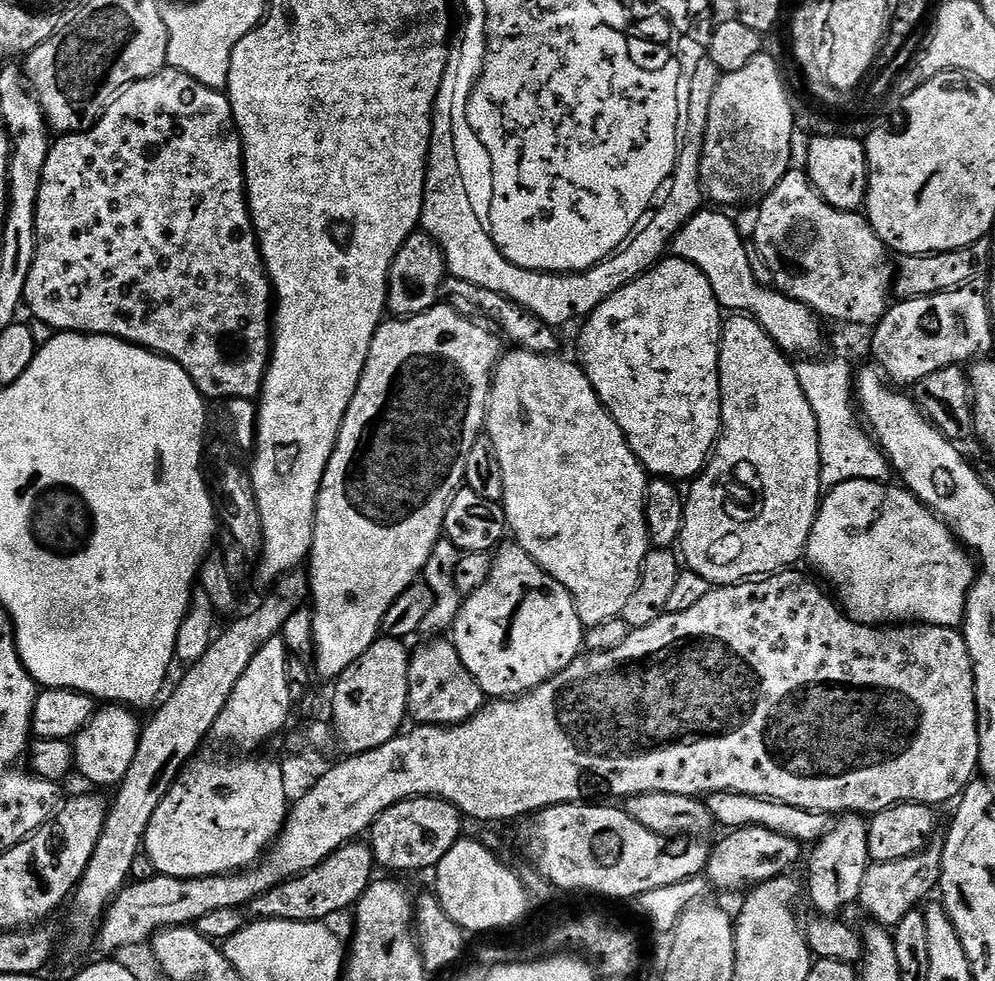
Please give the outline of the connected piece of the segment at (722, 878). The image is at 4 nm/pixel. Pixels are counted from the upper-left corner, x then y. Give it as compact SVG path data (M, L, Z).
M762 826L749 828L733 828L721 844L712 844L708 853L706 877L713 889L721 888L724 892L732 892L735 888L751 889L767 880L774 880L785 875L796 864L802 852L802 845L786 834L776 834Z

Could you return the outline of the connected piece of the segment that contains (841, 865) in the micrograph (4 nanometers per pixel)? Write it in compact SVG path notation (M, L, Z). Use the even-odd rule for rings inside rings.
M860 814L841 815L839 819L833 823L832 827L829 828L828 833L824 835L821 840L816 841L814 847L811 849L811 852L812 857L810 857L808 860L808 888L806 884L806 896L809 896L809 898L812 899L812 904L817 908L818 911L816 912L819 913L821 917L839 917L841 915L839 912L842 911L843 908L848 908L851 906L851 904L855 905L860 899L860 887L862 886L862 878L866 878L866 870L868 869L870 863L868 858L868 820Z

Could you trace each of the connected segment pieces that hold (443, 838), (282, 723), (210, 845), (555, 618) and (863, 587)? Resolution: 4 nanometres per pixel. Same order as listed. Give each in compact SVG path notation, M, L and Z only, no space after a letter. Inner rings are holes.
M415 796L412 800L403 800L390 806L372 823L370 829L370 845L375 863L381 869L389 868L392 871L389 873L392 874L420 872L423 868L435 869L436 864L442 862L442 858L446 858L450 849L461 840L460 820L462 821L462 813L449 800L437 800L434 796Z
M283 635L270 638L270 642L266 642L266 646L262 646L254 658L250 658L250 666L246 666L242 678L238 678L238 686L234 686L230 702L226 702L222 714L218 714L214 722L211 734L213 741L221 740L244 752L252 752L287 726L294 695L291 690L292 678L288 676L290 651L284 645L284 639Z
M193 758L184 766L180 777L172 783L172 788L162 798L158 810L154 810L154 818L150 818L150 826L144 835L143 851L152 859L152 867L161 876L173 876L189 880L203 876L227 876L230 872L239 872L251 868L263 857L264 853L276 843L276 838L284 828L284 820L288 816L290 803L286 798L285 783L282 782L281 765L275 760L200 760Z
M508 543L492 556L492 569L486 582L482 582L474 594L463 597L463 604L450 629L450 639L462 658L462 666L474 674L478 686L488 698L515 698L533 692L539 684L566 670L584 648L586 629L578 618L574 598L566 586L550 578L550 574L546 574L546 570L542 570L519 544Z
M851 480L827 489L810 530L806 560L816 567L817 577L825 576L832 583L835 599L856 624L903 626L915 622L959 629L964 623L968 591L978 575L977 565L968 549L913 492L894 485Z

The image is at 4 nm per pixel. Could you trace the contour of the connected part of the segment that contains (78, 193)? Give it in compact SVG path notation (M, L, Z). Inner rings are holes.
M165 67L164 71L154 74L145 80L139 80L124 89L112 105L107 108L104 115L92 125L91 128L75 134L64 134L60 140L51 145L46 158L46 166L42 170L42 182L36 199L36 257L30 266L30 274L26 278L26 290L24 291L24 304L38 319L60 332L82 332L94 336L117 336L119 340L126 340L148 349L149 352L158 352L161 356L178 362L186 374L194 382L194 386L209 401L224 400L251 400L255 401L260 394L260 388L264 385L264 375L268 369L268 359L272 356L272 325L274 323L274 293L272 283L268 280L268 274L264 271L264 259L260 256L260 242L256 239L256 228L252 225L252 216L248 212L248 194L244 191L244 141L240 139L240 132L236 129L236 119L232 117L232 107L224 92L215 92L210 86L202 86L190 74L182 74L177 68Z

